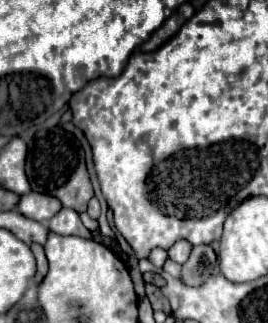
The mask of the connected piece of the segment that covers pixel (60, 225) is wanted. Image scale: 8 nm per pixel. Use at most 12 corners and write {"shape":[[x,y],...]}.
{"shape":[[61,209],[47,227],[57,235],[91,237],[77,211]]}

